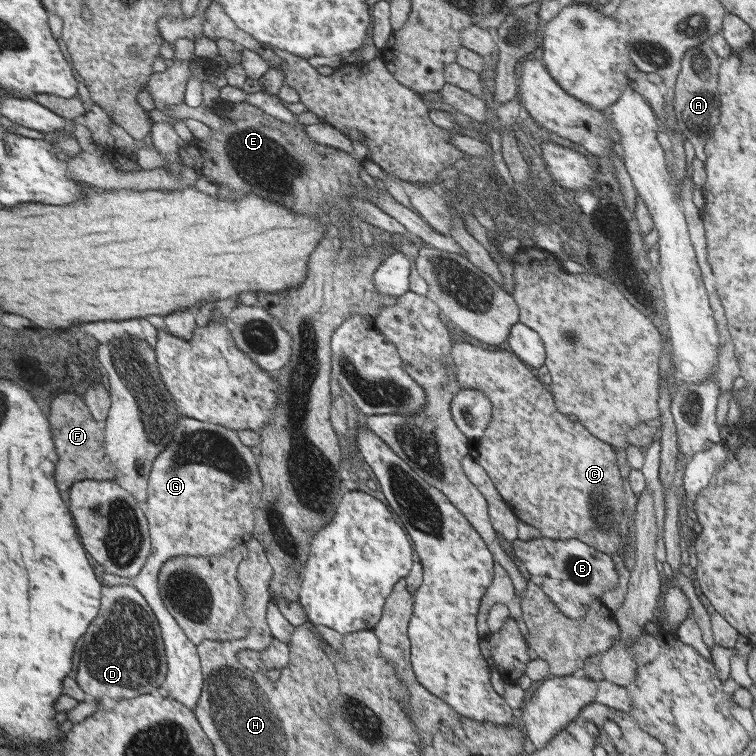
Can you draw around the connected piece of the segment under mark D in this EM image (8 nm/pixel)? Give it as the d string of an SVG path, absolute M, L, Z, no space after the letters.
M133 584L103 585L103 590L105 610L101 610L101 618L93 622L89 634L85 634L83 656L75 679L78 686L87 697L94 699L108 696L118 700L155 693L166 682L169 672L165 641L157 615Z

